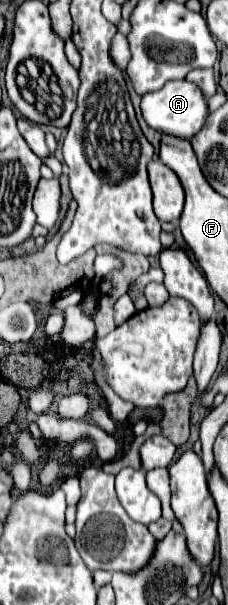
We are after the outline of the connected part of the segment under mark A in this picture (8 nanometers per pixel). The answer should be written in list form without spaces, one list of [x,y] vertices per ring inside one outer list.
[[[188,80],[166,82],[164,88],[142,96],[142,116],[158,132],[166,132],[178,138],[192,138],[198,134],[208,118],[208,100],[198,86]]]

